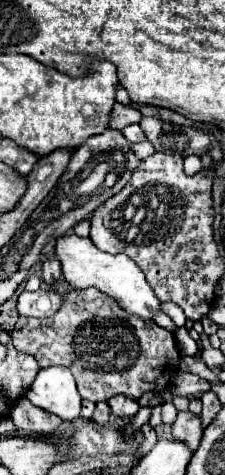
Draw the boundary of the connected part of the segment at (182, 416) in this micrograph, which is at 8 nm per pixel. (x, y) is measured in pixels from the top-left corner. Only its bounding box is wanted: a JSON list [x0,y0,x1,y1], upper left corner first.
[173,412,201,452]

